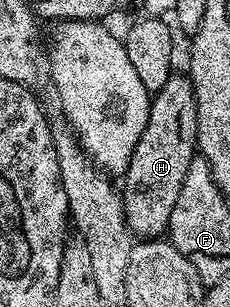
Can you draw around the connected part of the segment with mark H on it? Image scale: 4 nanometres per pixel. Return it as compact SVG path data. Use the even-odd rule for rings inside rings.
M169 75L160 91L154 93L147 124L121 178L124 218L130 232L140 239L158 239L168 231L184 175L196 153L198 118L193 83L188 75L177 75Z

